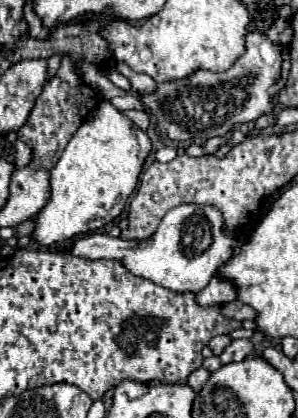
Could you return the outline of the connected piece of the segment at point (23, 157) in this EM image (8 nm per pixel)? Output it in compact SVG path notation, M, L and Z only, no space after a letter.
M16 141L16 165L22 169L22 167L26 167L30 161L32 161L32 147L28 145L28 143L24 143L24 141Z

